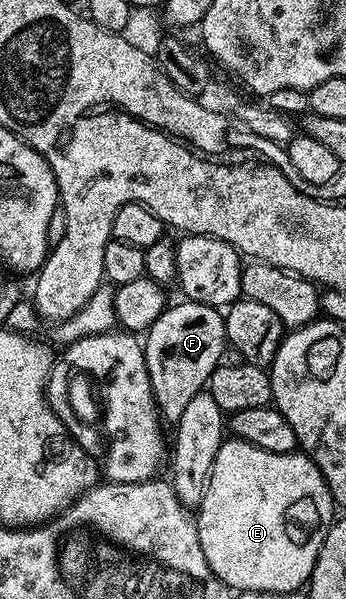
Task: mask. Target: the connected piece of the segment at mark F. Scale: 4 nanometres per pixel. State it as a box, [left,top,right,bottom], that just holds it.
[145,300,229,424]

